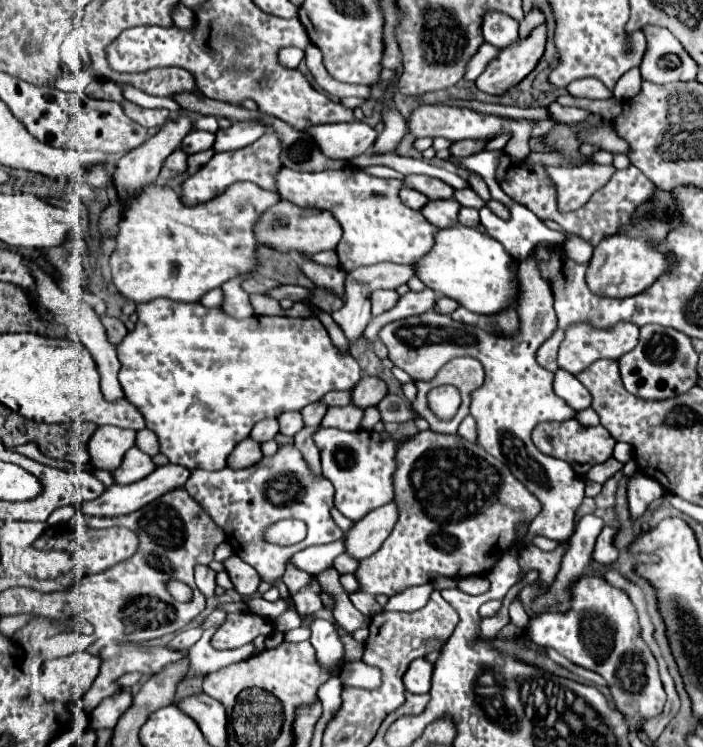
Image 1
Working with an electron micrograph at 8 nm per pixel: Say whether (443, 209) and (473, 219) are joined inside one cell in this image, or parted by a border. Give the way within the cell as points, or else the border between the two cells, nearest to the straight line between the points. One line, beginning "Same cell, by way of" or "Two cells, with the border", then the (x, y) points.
Two cells, with the border (458, 224), (458, 214), (462, 206)

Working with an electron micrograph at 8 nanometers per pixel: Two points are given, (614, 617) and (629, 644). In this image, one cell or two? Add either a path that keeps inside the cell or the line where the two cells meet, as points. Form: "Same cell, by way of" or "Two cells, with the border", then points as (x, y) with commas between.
Same cell, by way of (626, 640)

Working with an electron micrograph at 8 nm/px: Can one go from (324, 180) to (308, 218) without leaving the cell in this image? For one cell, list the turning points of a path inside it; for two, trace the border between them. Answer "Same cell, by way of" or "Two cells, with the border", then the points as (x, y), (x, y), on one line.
Two cells, with the border (280, 198), (288, 199), (299, 207), (318, 209), (322, 212), (331, 213), (334, 220), (337, 220), (338, 224), (342, 227), (342, 237), (336, 250)

